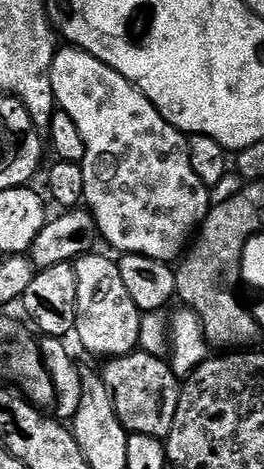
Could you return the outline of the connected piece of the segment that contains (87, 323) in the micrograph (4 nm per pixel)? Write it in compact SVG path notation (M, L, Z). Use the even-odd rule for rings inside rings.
M91 251L84 257L79 257L73 262L76 271L76 299L78 300L78 314L76 315L76 338L94 357L109 359L112 357L123 357L135 352L139 348L138 340L142 337L142 320L144 314L141 309L132 303L132 295L128 295L124 288L124 279L120 276L120 267L117 260L112 256L101 257L98 251Z

